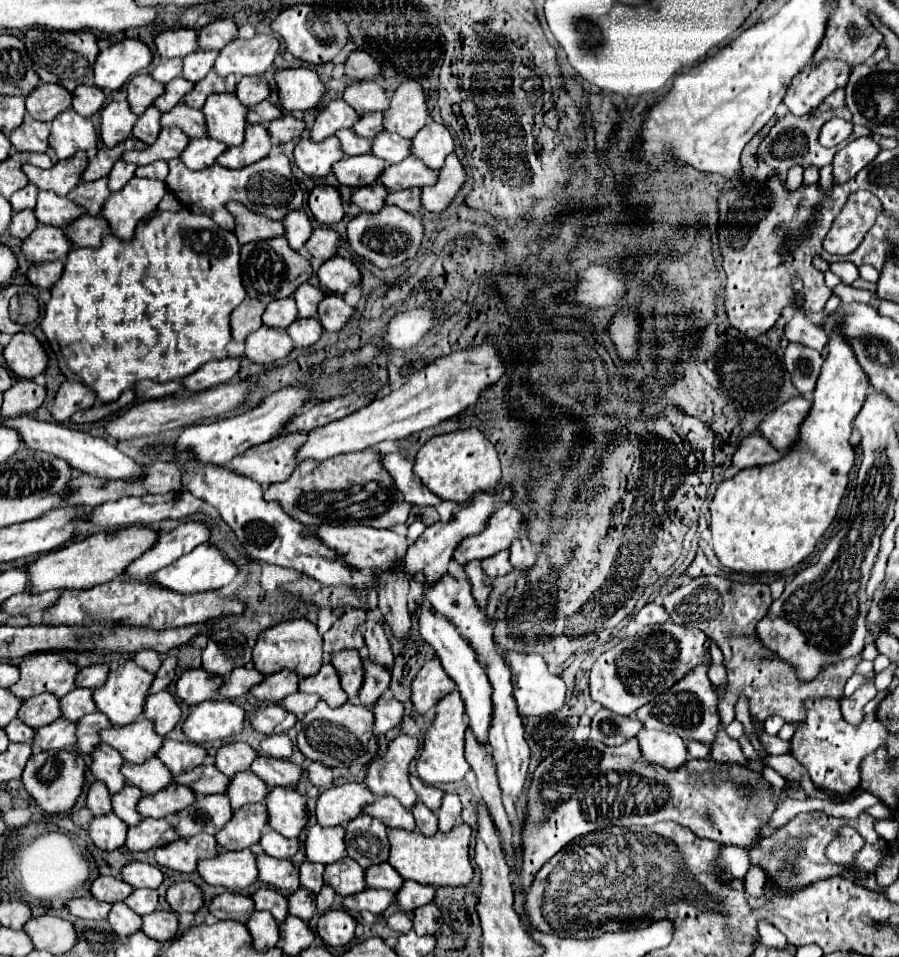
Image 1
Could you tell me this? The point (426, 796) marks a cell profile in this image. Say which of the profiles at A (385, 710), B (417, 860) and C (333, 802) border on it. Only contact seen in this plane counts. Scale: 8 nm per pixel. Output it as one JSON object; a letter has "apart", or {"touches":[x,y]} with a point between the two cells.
{"A":"apart","B":"apart","C":"apart"}

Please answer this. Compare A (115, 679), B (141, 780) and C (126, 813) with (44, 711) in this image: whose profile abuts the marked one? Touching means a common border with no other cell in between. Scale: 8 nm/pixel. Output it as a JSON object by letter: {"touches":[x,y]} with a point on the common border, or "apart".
{"A":"apart","B":"apart","C":"apart"}

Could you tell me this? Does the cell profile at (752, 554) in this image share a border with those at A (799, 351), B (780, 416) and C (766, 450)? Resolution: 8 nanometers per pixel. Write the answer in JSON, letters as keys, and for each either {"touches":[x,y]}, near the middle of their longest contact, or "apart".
{"A":{"touches":[821,369]},"B":{"touches":[799,426]},"C":{"touches":[763,464]}}

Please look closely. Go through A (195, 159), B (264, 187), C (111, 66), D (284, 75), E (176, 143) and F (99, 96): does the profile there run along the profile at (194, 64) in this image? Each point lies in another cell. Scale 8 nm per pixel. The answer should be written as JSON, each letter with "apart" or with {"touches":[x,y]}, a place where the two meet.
{"A":"apart","B":"apart","C":"apart","D":"apart","E":"apart","F":"apart"}

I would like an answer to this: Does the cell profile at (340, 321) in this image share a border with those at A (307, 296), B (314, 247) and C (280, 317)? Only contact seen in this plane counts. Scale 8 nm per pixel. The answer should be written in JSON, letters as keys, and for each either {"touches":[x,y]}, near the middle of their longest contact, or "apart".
{"A":{"touches":[319,304]},"B":"apart","C":"apart"}

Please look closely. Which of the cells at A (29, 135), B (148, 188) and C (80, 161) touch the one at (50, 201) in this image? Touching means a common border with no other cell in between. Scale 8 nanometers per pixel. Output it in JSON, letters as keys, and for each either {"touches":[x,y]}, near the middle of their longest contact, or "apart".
{"A":"apart","B":"apart","C":{"touches":[53,191]}}

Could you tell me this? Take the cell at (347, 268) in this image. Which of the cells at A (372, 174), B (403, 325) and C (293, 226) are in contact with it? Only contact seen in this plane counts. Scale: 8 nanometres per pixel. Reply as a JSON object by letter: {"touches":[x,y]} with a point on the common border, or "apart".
{"A":"apart","B":"apart","C":"apart"}

